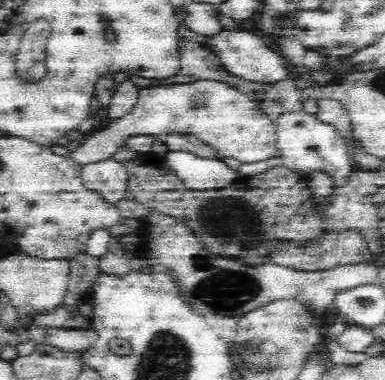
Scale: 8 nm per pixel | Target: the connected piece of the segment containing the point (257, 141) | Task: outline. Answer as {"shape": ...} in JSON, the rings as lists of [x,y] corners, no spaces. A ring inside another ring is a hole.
{"shape":[[[197,80],[188,84],[140,88],[137,103],[122,118],[108,121],[105,129],[88,136],[84,144],[68,153],[80,168],[112,159],[132,136],[158,136],[166,132],[184,132],[212,146],[217,154],[241,163],[264,162],[278,156],[276,125],[251,98],[237,88],[218,80]]]}

